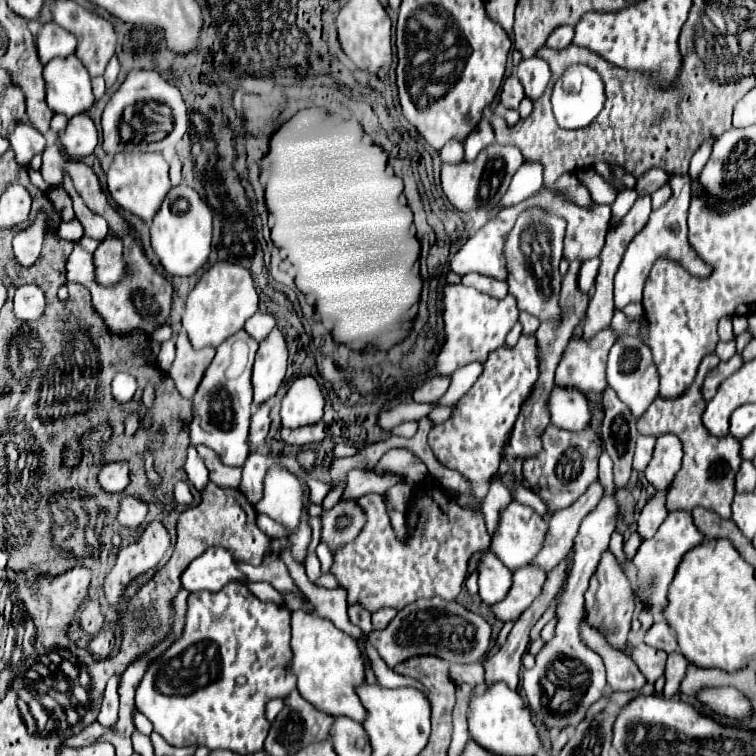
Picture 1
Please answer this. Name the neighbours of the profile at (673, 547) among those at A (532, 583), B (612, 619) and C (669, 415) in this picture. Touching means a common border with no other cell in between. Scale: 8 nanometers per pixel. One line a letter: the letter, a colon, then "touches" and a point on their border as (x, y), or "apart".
A: apart
B: touches (634, 600)
C: touches (679, 510)

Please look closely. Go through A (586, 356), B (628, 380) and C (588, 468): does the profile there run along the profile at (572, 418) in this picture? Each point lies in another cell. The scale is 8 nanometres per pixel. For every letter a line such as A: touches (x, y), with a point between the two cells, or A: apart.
A: touches (571, 388)
B: apart
C: touches (568, 430)

